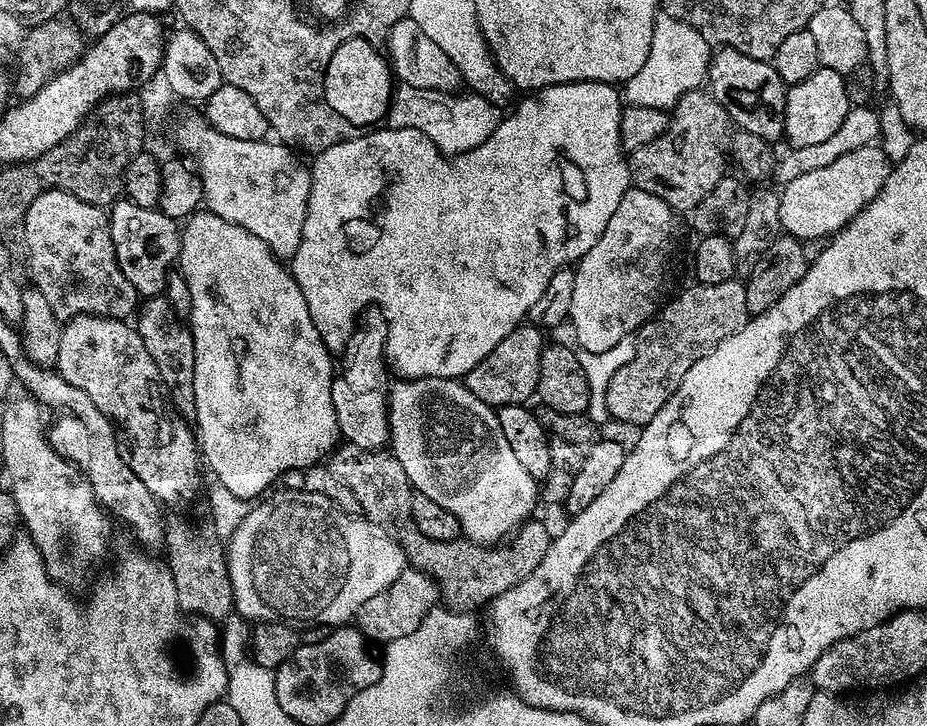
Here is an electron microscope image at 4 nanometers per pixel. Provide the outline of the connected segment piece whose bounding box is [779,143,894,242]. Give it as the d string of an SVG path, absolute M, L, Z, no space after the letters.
M875 143L842 154L830 165L794 178L793 182L783 185L779 193L781 229L802 242L835 235L881 192L893 167L885 151Z

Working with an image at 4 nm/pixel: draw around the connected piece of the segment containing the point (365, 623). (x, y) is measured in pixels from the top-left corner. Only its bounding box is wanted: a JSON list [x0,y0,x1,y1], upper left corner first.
[354,566,440,646]

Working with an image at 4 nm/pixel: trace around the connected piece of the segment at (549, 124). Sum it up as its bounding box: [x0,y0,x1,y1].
[290,80,630,380]

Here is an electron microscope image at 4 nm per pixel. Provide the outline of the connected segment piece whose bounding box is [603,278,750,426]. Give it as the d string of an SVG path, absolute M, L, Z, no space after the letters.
M733 278L717 285L696 282L692 286L668 300L635 333L630 355L606 387L603 407L614 419L635 426L648 424L676 393L682 378L686 378L686 370L748 323L750 313L743 279Z

